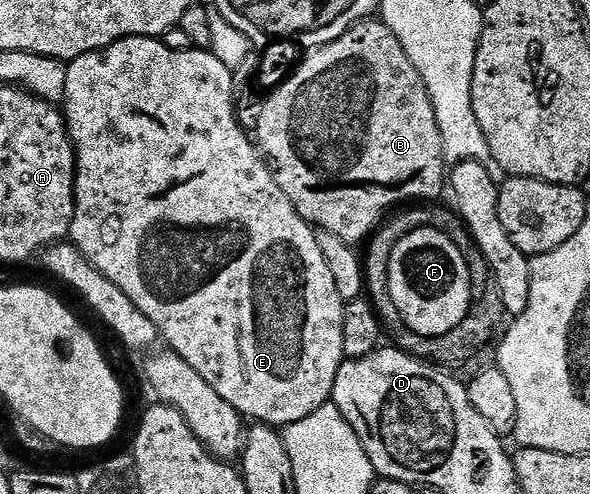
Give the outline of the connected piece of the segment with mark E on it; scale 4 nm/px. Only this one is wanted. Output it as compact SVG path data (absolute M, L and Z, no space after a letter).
M122 38L104 50L72 58L67 63L65 96L61 103L63 121L67 123L77 159L75 215L69 238L106 278L113 280L113 284L117 284L117 288L121 288L121 292L125 292L125 296L129 296L129 300L149 316L149 320L153 320L162 341L167 341L171 345L168 347L179 354L181 360L185 360L189 368L193 368L193 372L197 372L197 376L201 376L205 384L225 400L225 404L232 406L244 419L286 428L297 420L305 420L305 416L332 401L333 384L345 361L341 340L345 303L337 292L337 284L333 284L325 256L321 256L312 223L306 222L289 196L281 192L272 167L261 157L248 131L246 134L239 127L239 118L235 115L235 85L233 71L225 68L225 64L221 64L210 50L192 48L173 52L173 48L165 48L158 38Z

